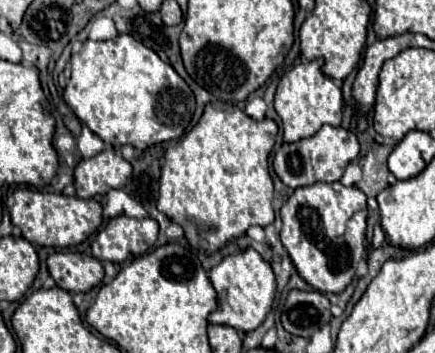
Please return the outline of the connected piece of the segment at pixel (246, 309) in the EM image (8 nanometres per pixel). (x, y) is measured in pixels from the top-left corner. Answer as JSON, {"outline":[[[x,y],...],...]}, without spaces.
{"outline":[[[253,248],[223,258],[221,264],[211,268],[209,280],[217,292],[217,310],[209,316],[211,324],[225,324],[243,334],[263,324],[275,298],[275,274]]]}

